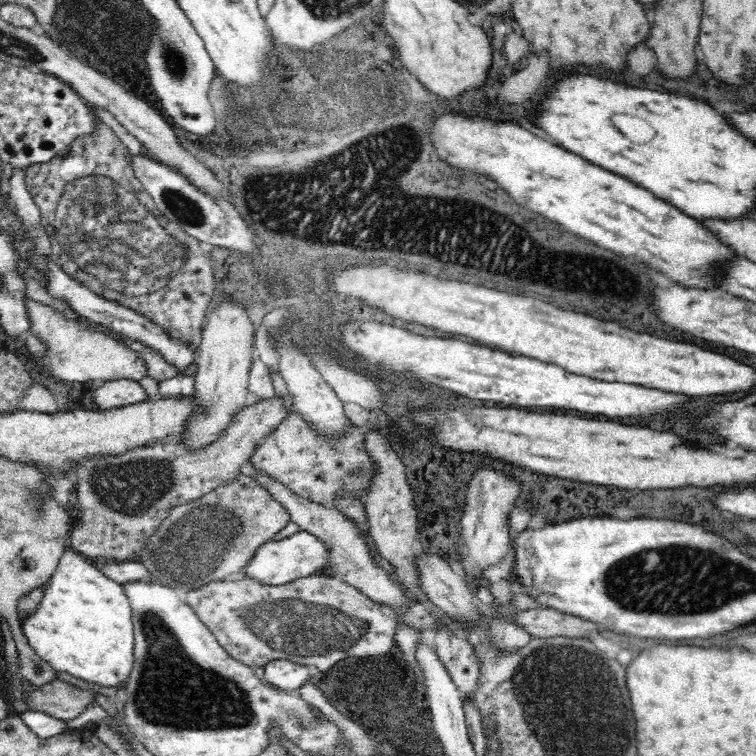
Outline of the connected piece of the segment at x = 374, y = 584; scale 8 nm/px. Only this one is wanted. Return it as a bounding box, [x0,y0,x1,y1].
[242,460,410,612]

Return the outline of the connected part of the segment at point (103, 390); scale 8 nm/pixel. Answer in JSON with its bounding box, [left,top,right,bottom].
[92,379,149,411]

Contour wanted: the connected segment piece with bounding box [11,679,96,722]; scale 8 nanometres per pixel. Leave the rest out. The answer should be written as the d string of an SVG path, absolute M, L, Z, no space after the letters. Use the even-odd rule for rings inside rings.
M54 679L41 687L34 688L33 686L33 689L28 696L23 696L17 689L11 694L26 701L31 706L32 711L44 712L66 722L78 718L90 706L90 702L96 700L90 689L80 689L58 679Z

